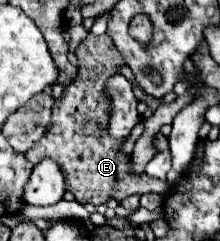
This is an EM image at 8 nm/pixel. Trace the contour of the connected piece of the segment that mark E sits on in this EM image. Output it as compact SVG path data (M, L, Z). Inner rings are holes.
M88 33L84 41L80 41L76 49L78 57L78 75L72 81L64 95L54 101L52 119L46 135L32 147L26 157L28 161L36 163L44 157L54 159L66 179L66 189L76 197L76 201L102 205L108 199L122 201L134 193L142 195L148 191L162 193L166 187L164 181L158 181L148 175L138 175L132 171L132 157L122 153L124 139L116 139L108 135L108 117L112 117L112 99L106 93L106 81L120 73L126 65L124 57L118 55L116 45L110 41L110 35L104 33L100 37ZM98 133L98 135L94 135Z

